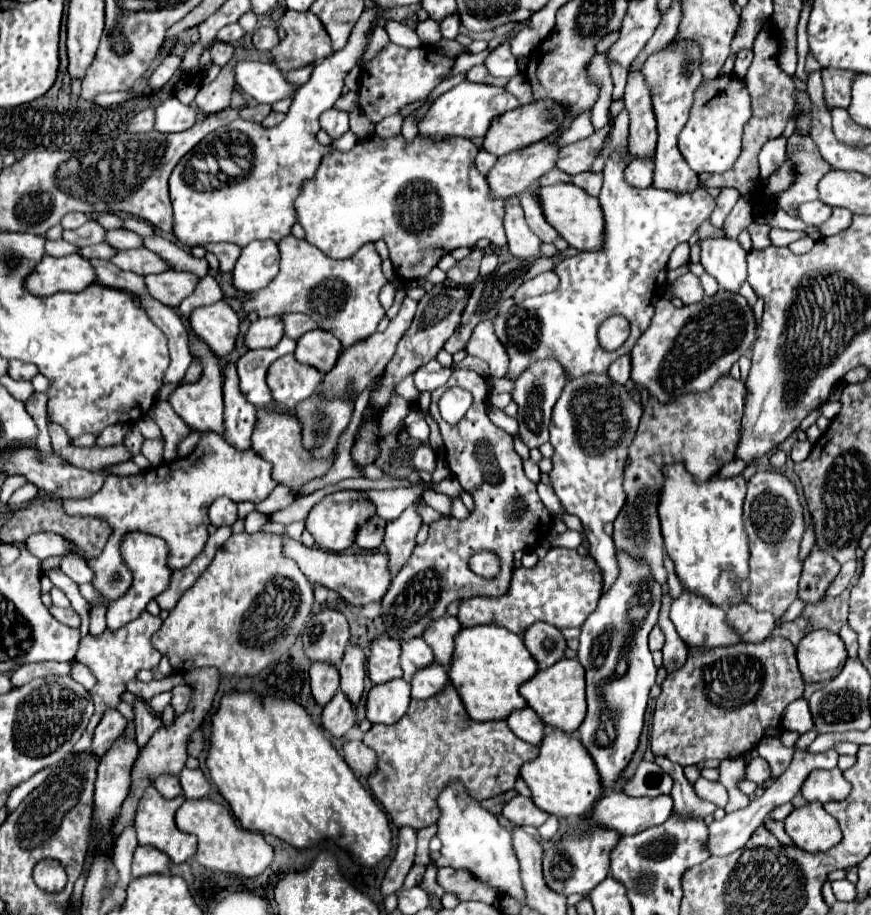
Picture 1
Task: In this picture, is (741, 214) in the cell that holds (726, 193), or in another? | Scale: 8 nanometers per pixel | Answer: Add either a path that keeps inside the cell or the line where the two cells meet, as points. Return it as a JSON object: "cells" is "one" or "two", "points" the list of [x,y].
{"cells":"two","points":[[723,227],[725,218],[727,218],[733,206],[737,203],[740,195]]}

